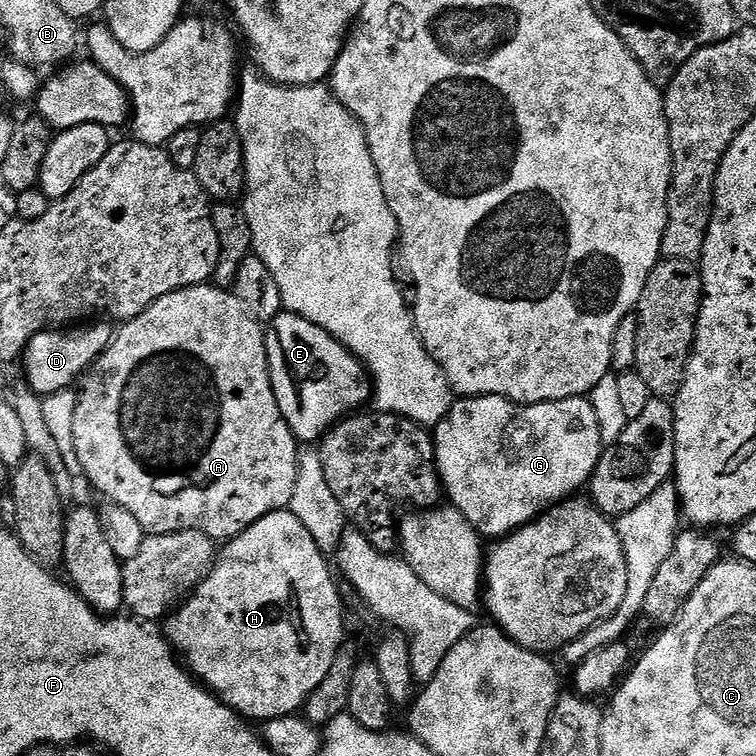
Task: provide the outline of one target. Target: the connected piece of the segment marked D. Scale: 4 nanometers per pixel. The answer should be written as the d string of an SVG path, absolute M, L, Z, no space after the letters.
M88 322L83 326L68 326L63 330L39 332L28 343L22 357L27 385L43 398L53 396L73 387L72 383L79 381L84 373L92 367L94 361L110 346L114 328L108 322Z

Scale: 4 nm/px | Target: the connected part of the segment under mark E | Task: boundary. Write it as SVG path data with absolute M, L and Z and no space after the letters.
M281 310L273 320L267 325L266 339L268 341L268 369L272 375L272 389L276 395L278 406L282 410L282 414L286 418L286 422L290 426L292 433L296 435L297 441L300 442L316 442L323 437L324 433L332 427L333 424L339 424L345 416L355 413L361 406L359 404L369 403L372 395L372 381L360 359L353 354L348 348L344 348L330 334L326 334L326 330L322 330L322 326L314 326L314 322L310 322L305 316L296 316L290 311Z

